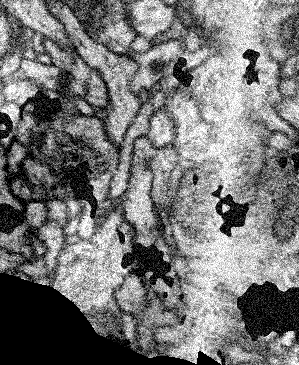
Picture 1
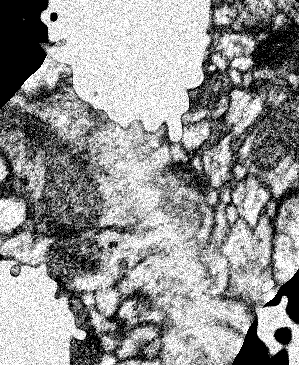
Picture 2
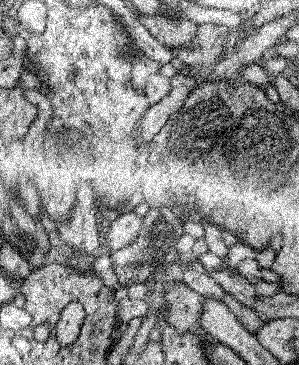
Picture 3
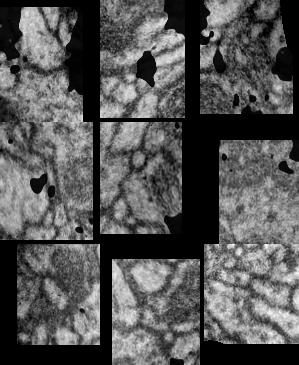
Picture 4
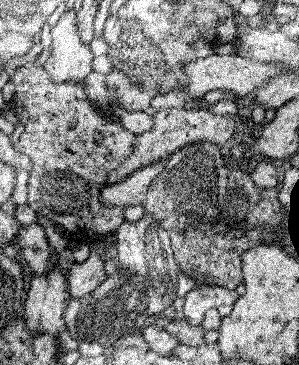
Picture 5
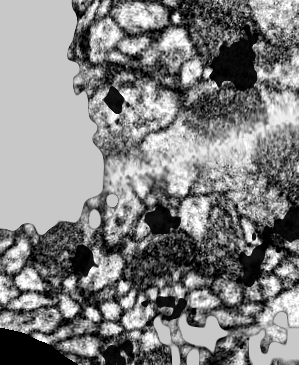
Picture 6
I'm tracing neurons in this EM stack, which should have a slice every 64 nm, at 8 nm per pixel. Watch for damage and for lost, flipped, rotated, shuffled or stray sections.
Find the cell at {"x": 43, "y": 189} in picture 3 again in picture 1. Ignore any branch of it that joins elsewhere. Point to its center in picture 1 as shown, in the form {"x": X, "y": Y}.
{"x": 123, "y": 106}

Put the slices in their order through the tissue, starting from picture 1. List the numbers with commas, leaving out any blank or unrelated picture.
1, 6, 2, 5, 4, 3

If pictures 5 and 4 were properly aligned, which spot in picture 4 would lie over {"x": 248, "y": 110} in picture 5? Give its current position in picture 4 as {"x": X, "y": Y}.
{"x": 240, "y": 37}

